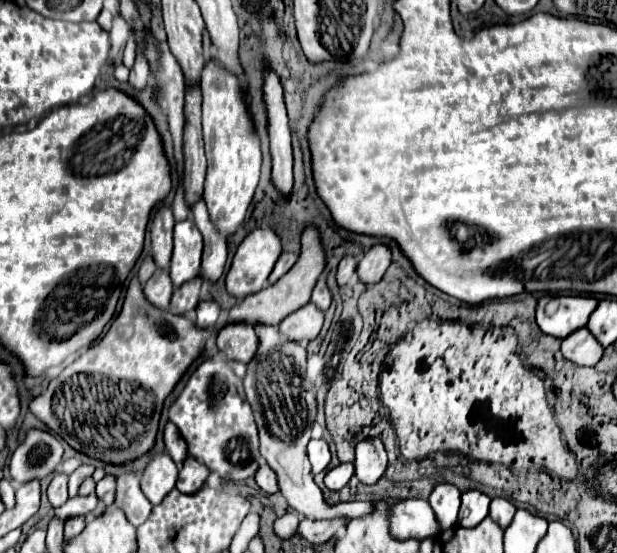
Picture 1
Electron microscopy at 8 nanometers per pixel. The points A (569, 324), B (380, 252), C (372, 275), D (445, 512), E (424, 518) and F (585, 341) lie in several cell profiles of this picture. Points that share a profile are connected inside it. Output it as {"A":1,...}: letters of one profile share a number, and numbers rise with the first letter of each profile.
{"A":1,"B":2,"C":2,"D":3,"E":4,"F":5}

